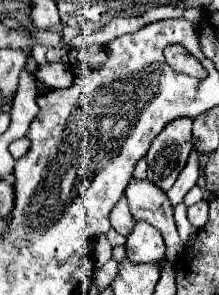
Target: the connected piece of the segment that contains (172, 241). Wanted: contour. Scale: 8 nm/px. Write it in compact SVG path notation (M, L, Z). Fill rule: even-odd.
M133 177L125 189L125 197L129 199L133 219L147 221L155 229L159 229L167 243L167 259L177 261L183 253L183 245L175 225L173 205L167 199L167 193L157 185L151 185L151 181L147 179L139 181Z

